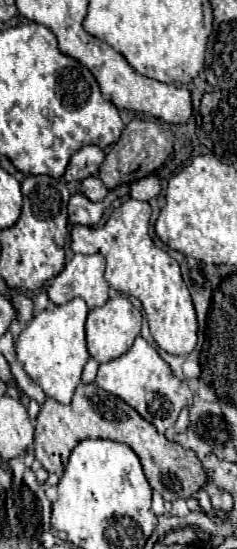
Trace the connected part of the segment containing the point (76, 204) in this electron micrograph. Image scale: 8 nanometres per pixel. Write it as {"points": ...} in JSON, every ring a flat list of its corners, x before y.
{"points":[[121,185,114,190,111,190,104,201,94,203,90,201,86,195,82,193,74,193,70,197,70,203,68,203,68,211,70,211,70,223,78,223,78,225,96,225,104,211,111,205,111,203,121,198,130,192,129,185]]}

